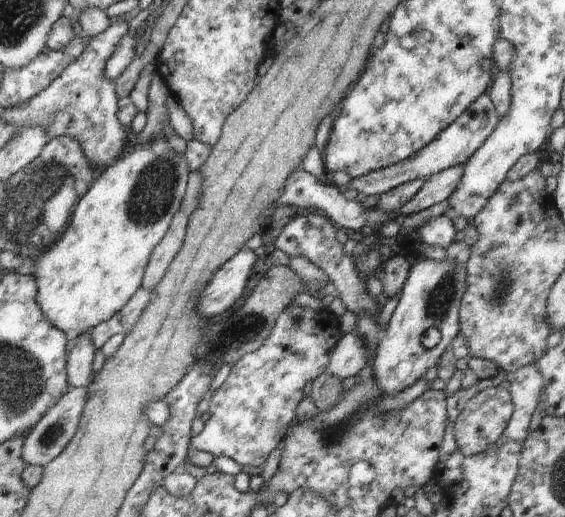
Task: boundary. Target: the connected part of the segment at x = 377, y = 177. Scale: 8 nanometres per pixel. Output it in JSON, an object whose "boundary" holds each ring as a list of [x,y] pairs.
{"boundary":[[[487,93],[481,94],[450,126],[447,126],[420,151],[415,152],[414,156],[378,171],[370,171],[365,175],[353,177],[348,187],[352,186],[358,193],[366,194],[366,197],[370,194],[381,195],[408,181],[427,179],[444,169],[464,165],[494,132],[498,123],[499,118],[494,103]]]}

